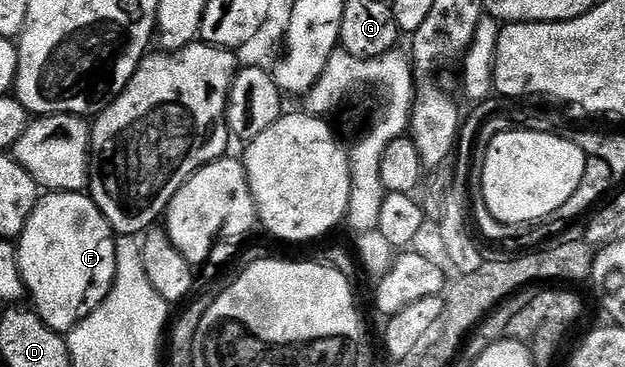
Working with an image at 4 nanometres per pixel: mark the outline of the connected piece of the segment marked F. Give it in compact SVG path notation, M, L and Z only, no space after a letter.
M53 192L46 195L36 204L33 214L27 220L17 240L19 250L19 269L23 275L23 287L31 300L34 311L54 332L70 333L91 313L99 307L109 294L115 281L117 254L115 241L117 233L110 222L101 214L90 195L83 192Z

